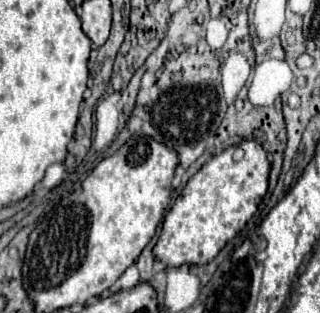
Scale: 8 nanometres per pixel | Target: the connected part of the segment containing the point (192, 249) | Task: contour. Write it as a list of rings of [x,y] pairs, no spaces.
[[[254,139],[242,141],[240,147],[244,149],[244,157],[240,161],[232,159],[234,147],[228,147],[214,155],[194,177],[190,177],[184,191],[164,217],[162,233],[154,247],[158,261],[164,261],[168,267],[178,267],[184,263],[204,265],[212,261],[258,211],[258,203],[268,191],[268,153],[262,143]]]

